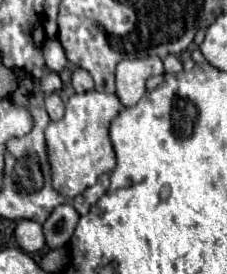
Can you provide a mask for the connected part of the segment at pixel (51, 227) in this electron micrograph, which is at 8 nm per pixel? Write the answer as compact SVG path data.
M64 203L64 205L58 205L52 215L44 221L44 235L46 235L46 245L50 249L58 249L58 247L64 247L72 233L74 233L74 227L78 223L78 213L76 209L70 205L70 203Z

